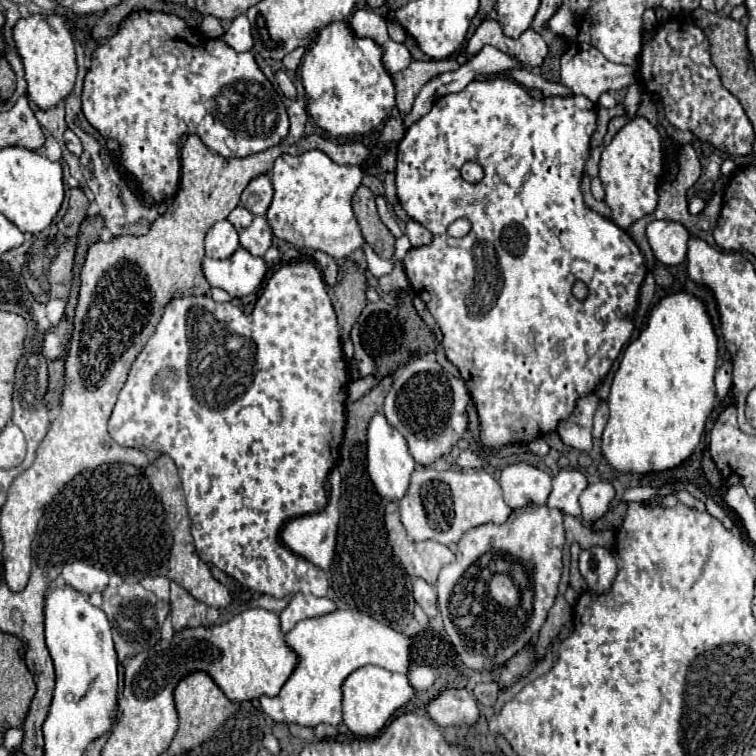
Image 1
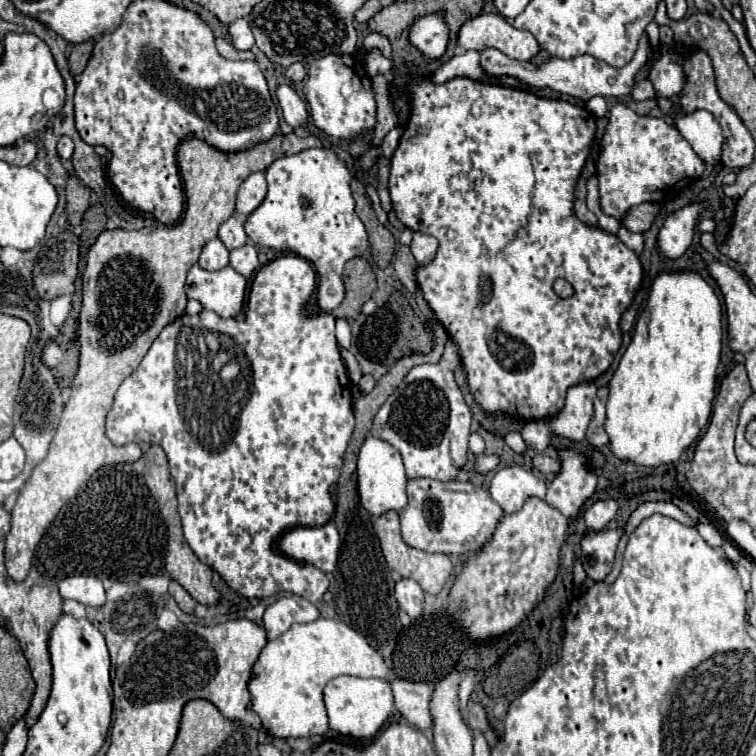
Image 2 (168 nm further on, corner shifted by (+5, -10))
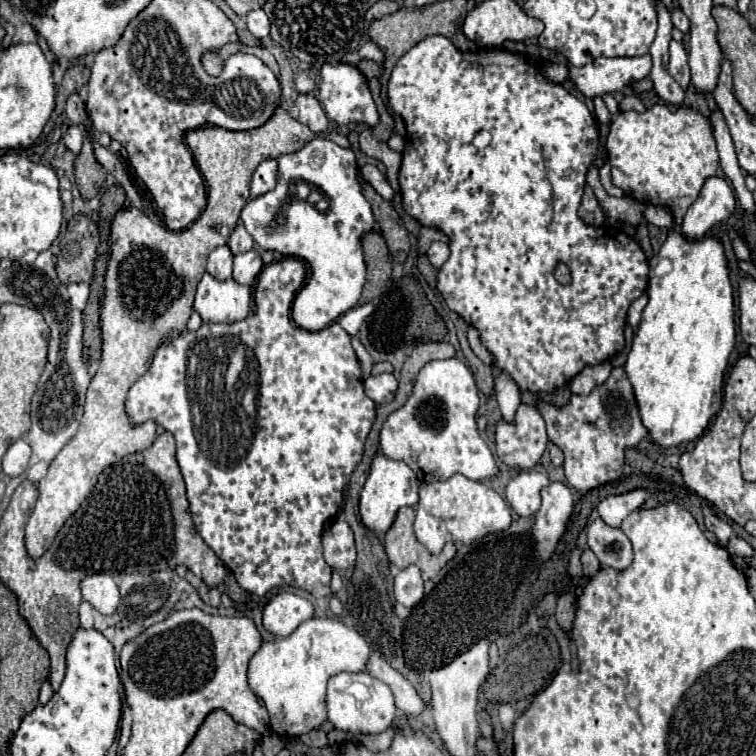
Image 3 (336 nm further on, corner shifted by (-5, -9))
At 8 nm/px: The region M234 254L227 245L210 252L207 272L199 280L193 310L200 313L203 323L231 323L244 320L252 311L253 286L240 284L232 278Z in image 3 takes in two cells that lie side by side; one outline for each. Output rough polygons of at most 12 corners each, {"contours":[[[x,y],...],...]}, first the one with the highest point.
{"contours":[[[227,245],[208,255],[207,272],[232,278],[234,256]],[[199,280],[193,310],[203,323],[244,320],[253,286]]]}

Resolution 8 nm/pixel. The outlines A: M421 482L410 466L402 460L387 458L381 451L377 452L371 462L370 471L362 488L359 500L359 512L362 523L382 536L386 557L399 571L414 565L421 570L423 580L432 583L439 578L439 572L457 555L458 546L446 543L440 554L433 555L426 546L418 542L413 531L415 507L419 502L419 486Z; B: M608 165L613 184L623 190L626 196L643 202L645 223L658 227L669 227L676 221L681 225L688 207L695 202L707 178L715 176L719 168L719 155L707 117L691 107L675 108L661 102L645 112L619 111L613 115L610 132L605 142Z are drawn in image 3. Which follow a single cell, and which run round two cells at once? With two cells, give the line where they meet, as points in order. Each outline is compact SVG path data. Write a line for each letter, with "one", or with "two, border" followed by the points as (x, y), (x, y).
A: two, border (414, 507), (402, 506), (395, 513), (393, 521), (382, 536)
B: two, border (645, 205), (650, 203), (653, 205), (663, 205), (670, 212), (674, 220)

